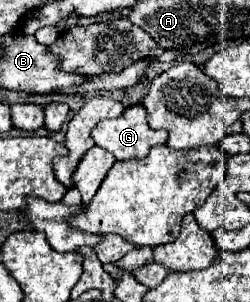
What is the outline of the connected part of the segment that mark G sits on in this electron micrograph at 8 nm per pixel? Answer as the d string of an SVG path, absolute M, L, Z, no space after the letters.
M136 104L122 112L114 120L102 120L100 126L92 132L92 138L98 146L112 152L116 160L142 158L156 144L166 144L168 132L152 130L148 126L146 110Z

